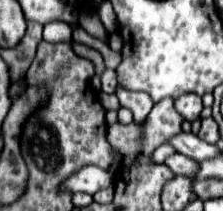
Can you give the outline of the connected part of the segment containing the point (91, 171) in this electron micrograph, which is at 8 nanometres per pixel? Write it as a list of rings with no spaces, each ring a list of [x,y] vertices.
[[[86,165],[82,167],[78,173],[74,173],[70,179],[66,179],[62,183],[62,189],[70,189],[70,191],[82,191],[82,193],[90,193],[94,195],[100,189],[106,189],[114,183],[112,175],[106,175],[104,169],[94,167],[94,165]]]

